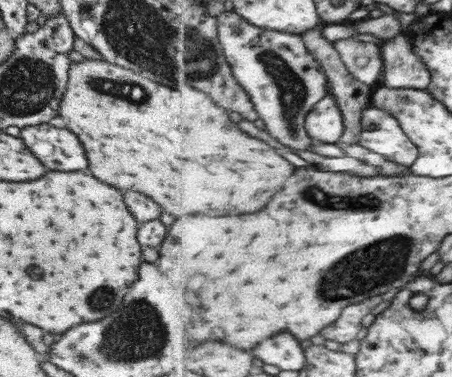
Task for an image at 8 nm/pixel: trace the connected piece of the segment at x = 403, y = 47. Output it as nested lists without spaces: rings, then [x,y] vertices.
[[[402,34],[393,39],[387,39],[382,43],[384,63],[384,78],[381,86],[390,88],[427,88],[432,84],[433,72],[424,63],[423,58],[415,53],[415,46],[409,34]]]

